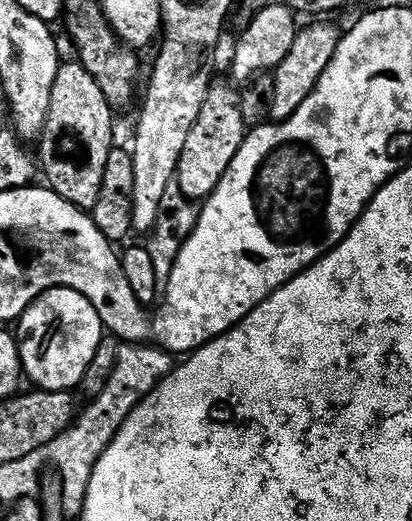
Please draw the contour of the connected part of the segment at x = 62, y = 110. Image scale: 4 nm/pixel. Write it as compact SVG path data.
M79 61L65 62L58 77L54 77L54 89L50 93L50 113L46 113L44 133L38 140L38 163L42 168L42 175L48 178L47 186L85 213L91 213L98 205L98 197L102 193L102 173L106 173L106 157L110 157L114 150L112 115L114 109L106 101L96 78Z

